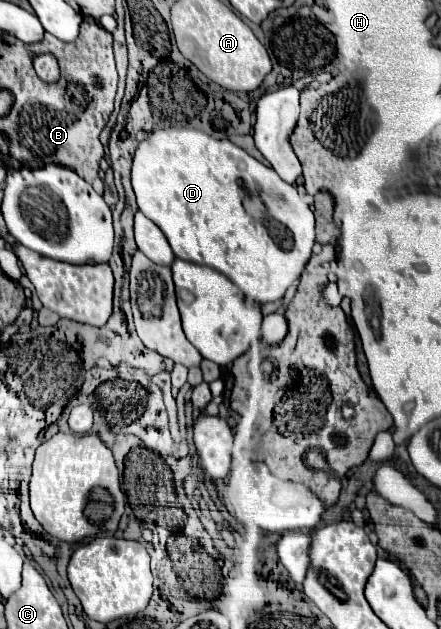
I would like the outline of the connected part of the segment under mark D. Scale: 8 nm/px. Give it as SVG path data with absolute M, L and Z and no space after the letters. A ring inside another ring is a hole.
M161 128L145 138L135 150L133 190L137 196L139 210L151 218L167 236L177 258L215 268L237 284L245 296L257 302L281 300L285 290L301 278L315 244L315 214L309 204L301 198L295 184L287 184L271 168L249 156L243 148L229 140L215 140L201 130L193 128ZM255 192L265 206L261 220L253 218L245 204L243 194ZM265 220L275 220L281 226L265 226ZM289 230L289 250L281 248L281 236Z

